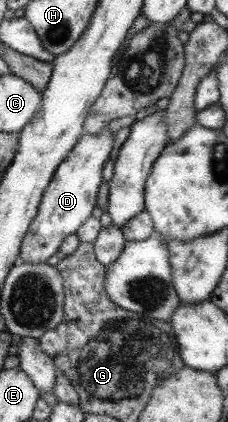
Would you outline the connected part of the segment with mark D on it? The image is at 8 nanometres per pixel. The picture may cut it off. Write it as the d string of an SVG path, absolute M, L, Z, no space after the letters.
M105 126L98 135L85 134L78 140L77 147L66 156L65 162L57 168L52 182L46 187L40 210L25 236L21 246L19 262L26 264L46 263L50 256L59 252L67 236L77 234L86 220L92 217L96 207L98 191L102 182L102 166L110 158L112 138Z

